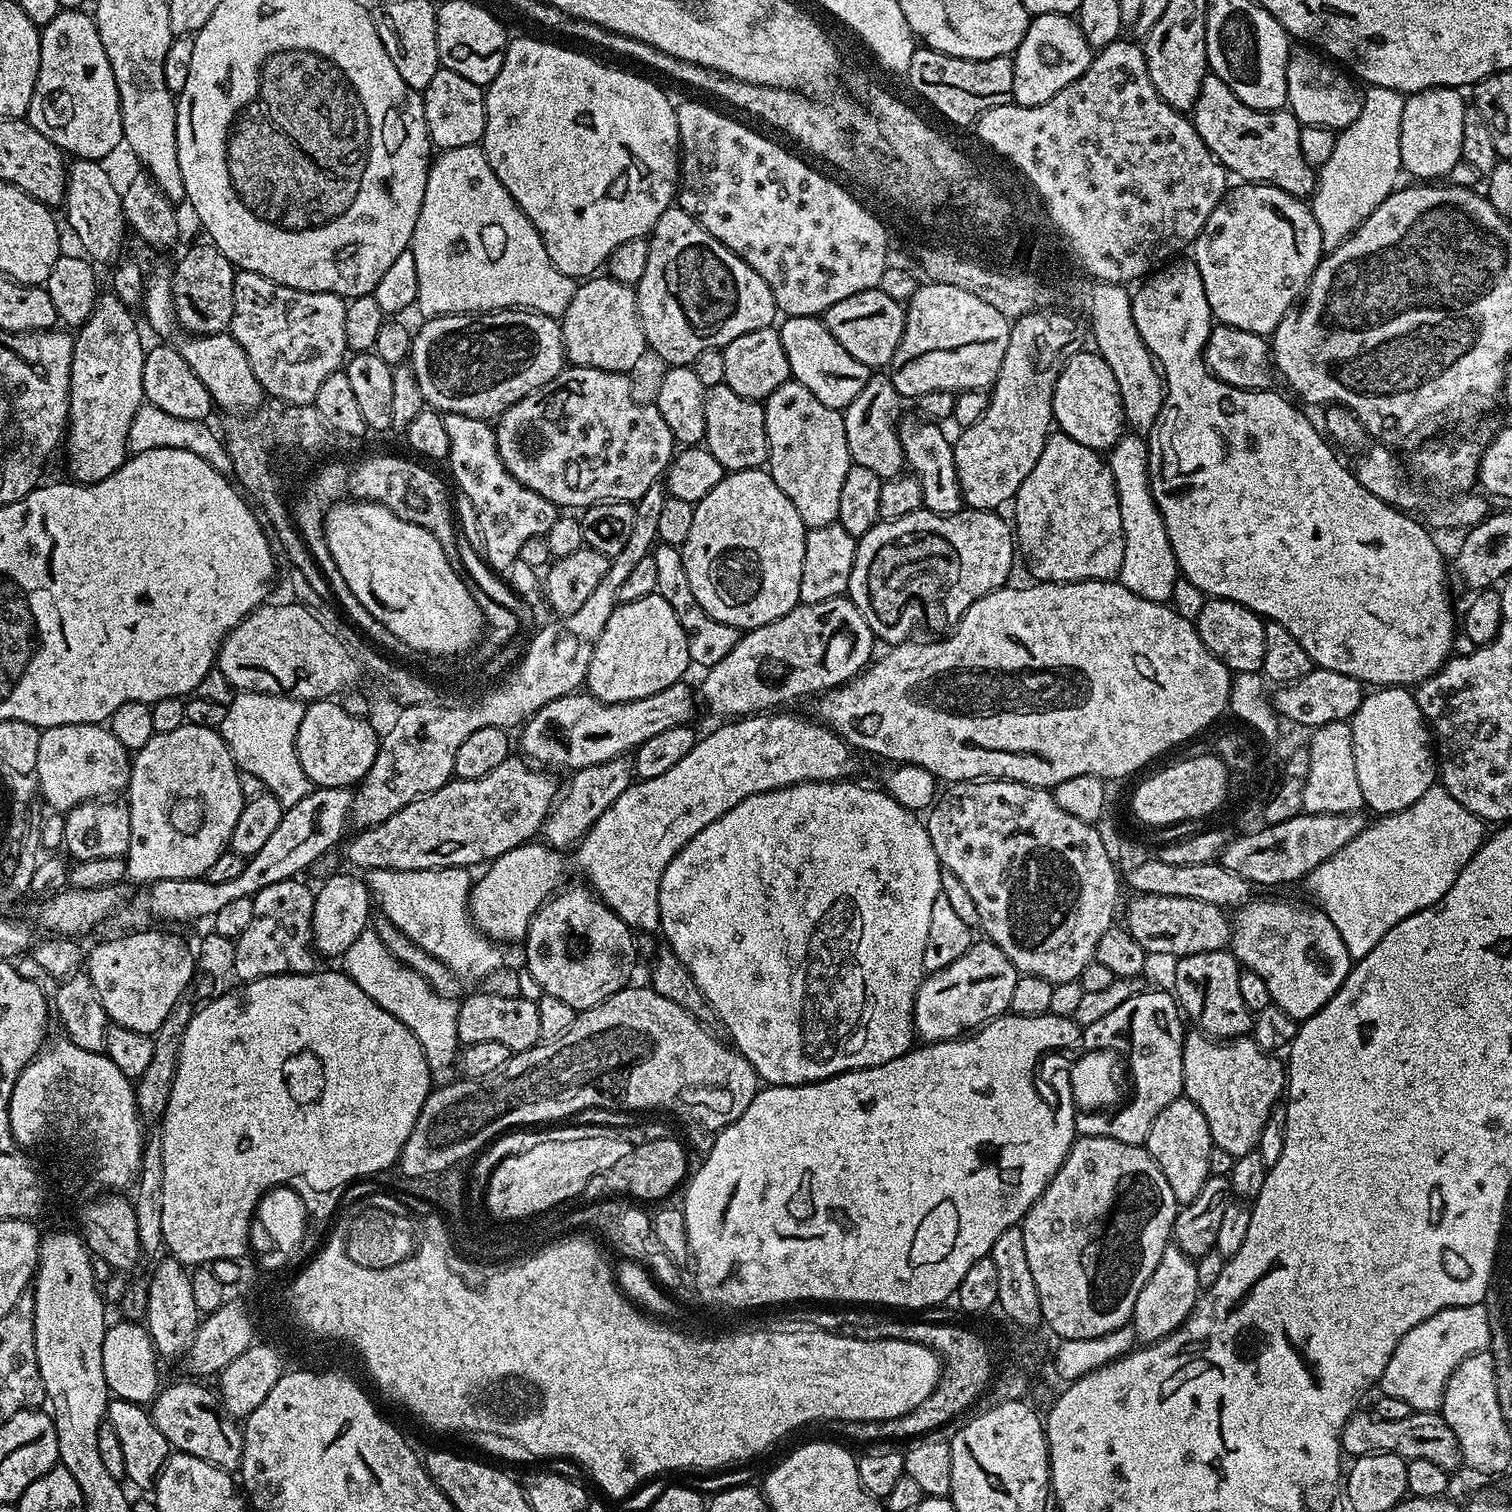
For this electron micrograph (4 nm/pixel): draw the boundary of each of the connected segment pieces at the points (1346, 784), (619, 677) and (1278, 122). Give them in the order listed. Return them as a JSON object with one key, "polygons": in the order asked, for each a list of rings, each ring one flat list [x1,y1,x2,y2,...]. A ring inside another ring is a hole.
{"polygons":[[[1339,720,1324,724,1311,733,1312,741,1306,744,1310,754,1310,774,1306,778,1306,794,1304,795,1304,812,1314,814,1342,814,1343,812,1359,812,1365,807,1362,798,1362,786,1358,786,1358,770,1354,770,1354,746,1352,745,1351,723]],[[653,594,634,602,617,603,606,622,606,630,602,630,602,638,598,638,594,646,594,658,590,658,586,688,604,704,625,704,638,698,650,698,650,694,658,694,658,690,666,690,666,686,681,683,685,679,684,671,687,668,690,668,690,661,686,630,682,630,682,622,678,622,678,617,674,615,666,598]],[[1209,74,1204,77,1202,90,1198,94,1195,108,1190,113,1190,119,1198,130,1202,142,1206,142,1206,146,1220,159,1220,163,1233,177,1240,176,1236,178,1253,184,1273,184,1274,187,1301,198,1311,197,1312,193,1316,191,1318,172,1317,169,1309,166,1306,158,1302,158,1302,142,1300,141,1302,125,1293,112,1254,110,1243,104,1230,90,1230,86,1226,86,1226,82,1222,82,1222,78]]]}

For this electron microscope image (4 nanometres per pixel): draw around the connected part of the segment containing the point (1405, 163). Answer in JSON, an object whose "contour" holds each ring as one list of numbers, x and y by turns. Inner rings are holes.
{"contour":[[1427,88,1421,92,1411,93,1405,99,1404,109,1402,110,1402,169,1405,173,1408,172,1412,176,1417,176,1417,181,1420,182,1436,182,1439,176,1448,176,1452,171,1455,170,1456,164,1461,163,1460,155,1462,154,1462,114,1464,113,1466,107,1466,101,1460,97,1461,93,1455,88]]}

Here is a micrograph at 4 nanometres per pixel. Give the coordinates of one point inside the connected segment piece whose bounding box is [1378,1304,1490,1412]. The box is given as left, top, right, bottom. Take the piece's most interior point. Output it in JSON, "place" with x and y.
{"place":[1425,1357]}

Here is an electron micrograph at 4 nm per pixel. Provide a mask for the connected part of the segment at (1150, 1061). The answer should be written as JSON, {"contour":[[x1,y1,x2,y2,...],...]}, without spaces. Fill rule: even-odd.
{"contour":[[1141,990,1135,996,1126,998,1122,1006,1110,1010,1110,1014,1083,1029,1082,1044,1085,1049,1112,1049,1117,1054,1128,1055,1126,1068,1132,1071,1132,1101,1125,1108,1117,1107,1111,1114,1085,1111,1077,1115,1076,1130,1080,1136,1109,1136,1118,1142,1138,1145,1147,1141,1154,1118,1158,1118,1170,1102,1181,1099,1184,1090,1182,1046,1186,1027,1183,1023,1182,1009,1171,991]]}

